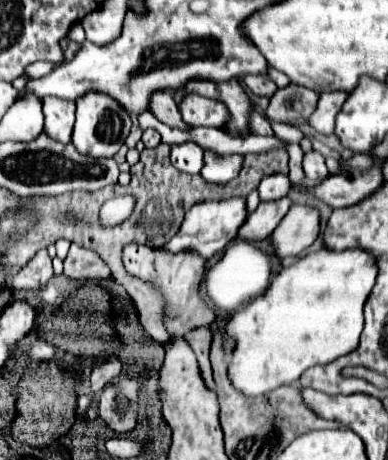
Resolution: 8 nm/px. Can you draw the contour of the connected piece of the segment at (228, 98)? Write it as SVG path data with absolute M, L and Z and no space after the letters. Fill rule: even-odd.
M237 79L223 81L223 83L211 83L211 81L191 81L185 87L173 92L173 98L178 106L188 91L199 93L203 97L217 99L227 105L231 119L223 125L223 131L229 135L251 135L249 123L251 123L251 113L253 113L253 101L249 95L241 89Z

